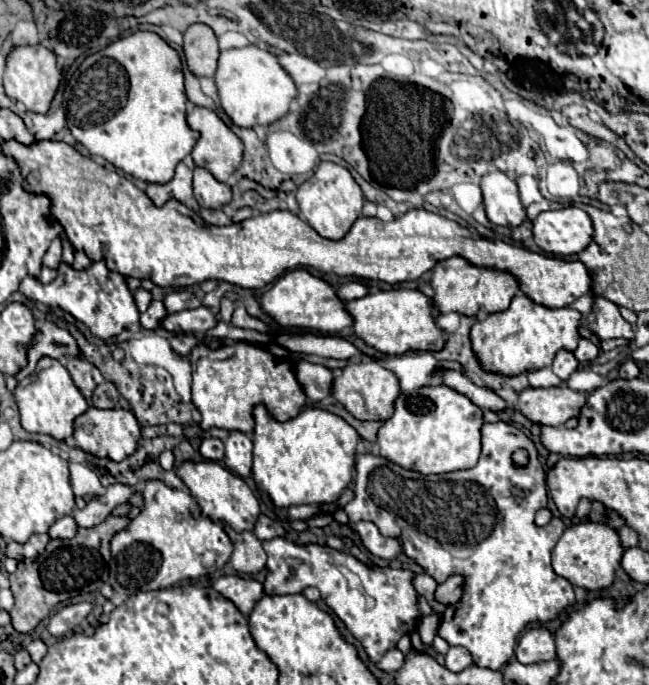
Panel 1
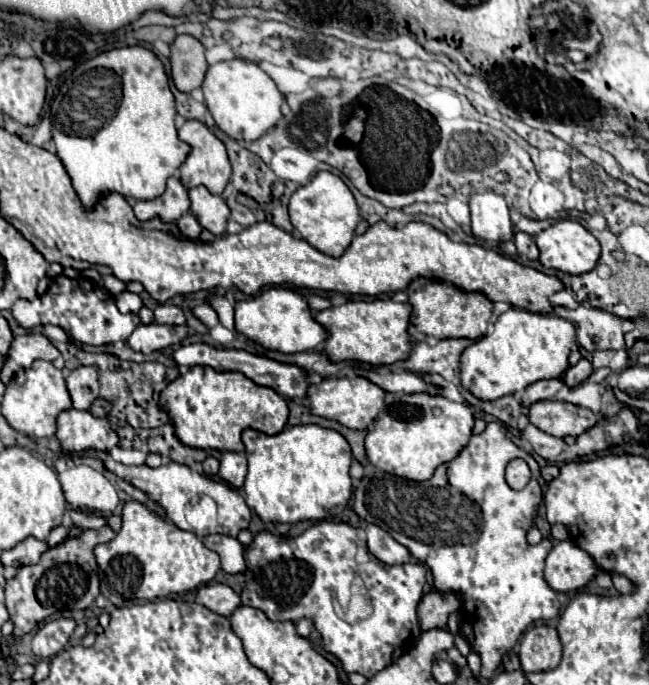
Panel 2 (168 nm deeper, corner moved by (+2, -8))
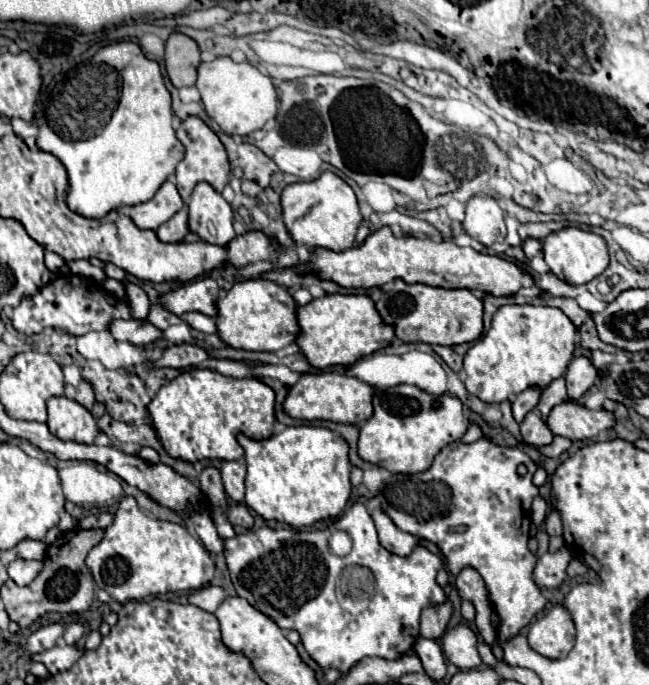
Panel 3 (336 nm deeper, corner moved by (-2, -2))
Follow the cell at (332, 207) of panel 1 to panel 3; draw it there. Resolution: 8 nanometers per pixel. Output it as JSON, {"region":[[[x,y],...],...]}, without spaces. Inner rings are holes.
{"region":[[[323,172],[317,180],[287,186],[281,194],[281,206],[285,226],[297,244],[305,244],[307,248],[329,248],[333,252],[343,252],[355,244],[355,234],[363,218],[353,188],[337,174]]]}

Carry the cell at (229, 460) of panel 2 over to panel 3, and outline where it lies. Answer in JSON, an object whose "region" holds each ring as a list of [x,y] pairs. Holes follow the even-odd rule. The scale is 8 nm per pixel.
{"region":[[[241,460],[223,462],[221,466],[223,486],[233,502],[243,502],[245,498],[245,472],[247,472],[247,466]]]}

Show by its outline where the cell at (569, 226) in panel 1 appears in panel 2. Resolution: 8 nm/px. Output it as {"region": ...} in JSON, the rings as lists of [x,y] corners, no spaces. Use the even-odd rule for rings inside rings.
{"region":[[[559,220],[553,226],[549,226],[547,230],[543,230],[541,234],[535,236],[537,248],[541,252],[539,262],[545,268],[553,268],[553,270],[561,270],[565,274],[585,274],[591,272],[597,262],[599,262],[599,254],[601,254],[601,246],[597,242],[597,238],[579,222],[573,220]]]}

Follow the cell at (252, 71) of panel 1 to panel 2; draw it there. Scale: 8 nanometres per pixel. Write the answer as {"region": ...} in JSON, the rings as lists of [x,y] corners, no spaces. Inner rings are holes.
{"region":[[[235,58],[209,66],[201,90],[205,96],[205,106],[211,112],[215,124],[235,140],[253,142],[283,118],[283,94],[277,90],[275,82],[253,62]]]}

